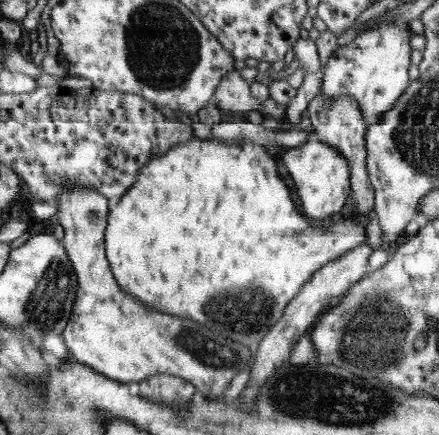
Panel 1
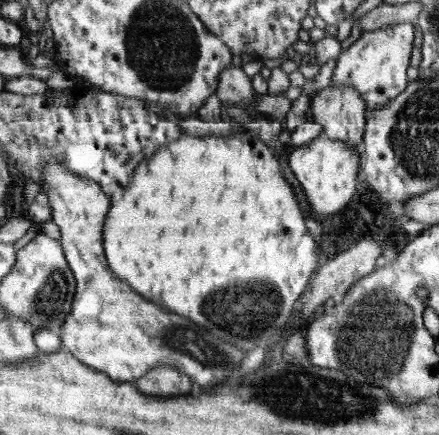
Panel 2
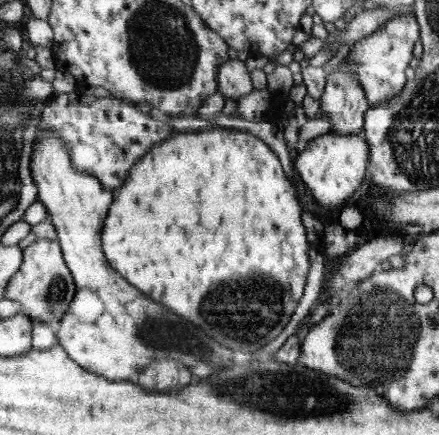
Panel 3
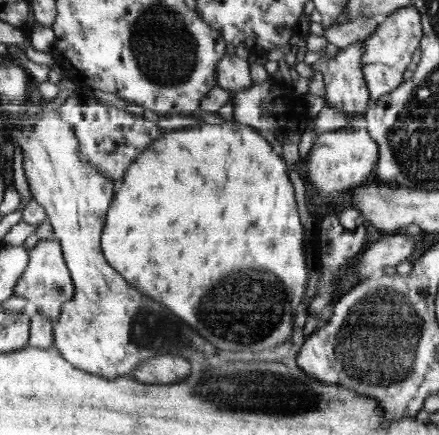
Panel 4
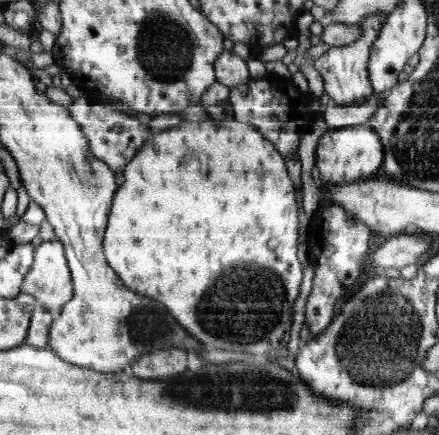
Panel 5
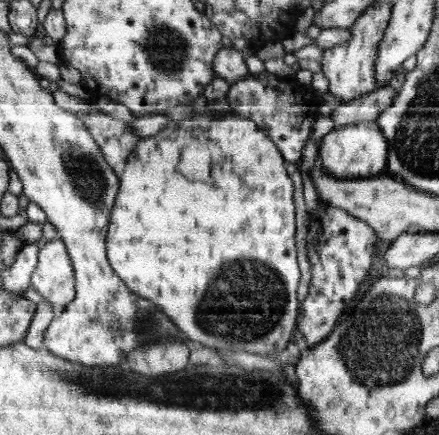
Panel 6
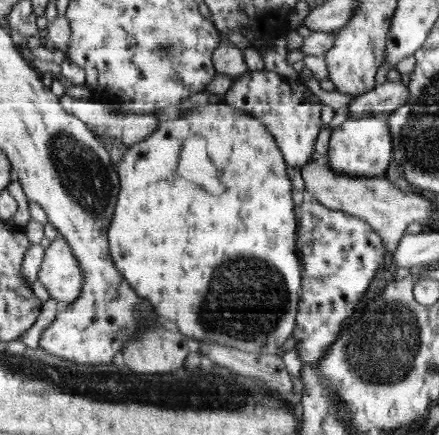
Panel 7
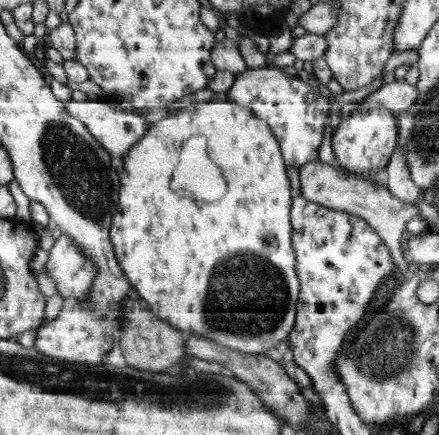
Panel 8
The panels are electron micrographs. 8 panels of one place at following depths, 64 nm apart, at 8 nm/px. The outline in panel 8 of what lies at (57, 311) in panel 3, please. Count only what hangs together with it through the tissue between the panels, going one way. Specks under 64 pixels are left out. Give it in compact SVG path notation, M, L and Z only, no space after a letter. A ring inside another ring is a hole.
M61 234L59 240L55 240L47 262L47 274L57 284L57 292L63 300L83 300L91 294L95 280L99 280L95 260L87 256L69 234Z

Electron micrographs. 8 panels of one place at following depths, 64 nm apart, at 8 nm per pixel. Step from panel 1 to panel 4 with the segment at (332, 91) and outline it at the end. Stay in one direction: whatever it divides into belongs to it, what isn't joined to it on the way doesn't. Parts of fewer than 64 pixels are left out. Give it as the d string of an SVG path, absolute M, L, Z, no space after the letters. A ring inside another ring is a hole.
M413 4L389 14L385 22L381 22L373 30L373 34L369 34L369 38L363 42L365 52L363 52L361 64L363 64L363 78L367 80L367 88L371 94L371 104L379 100L381 96L389 96L395 88L401 86L401 80L403 80L401 72L405 72L411 60L411 54L421 44L421 38L423 38L421 14Z

